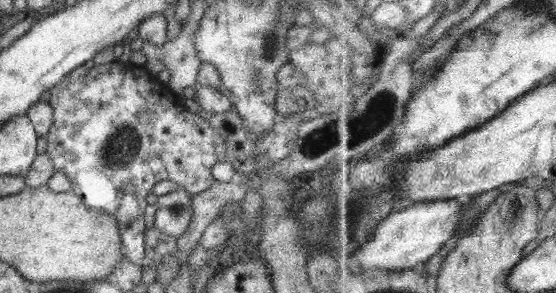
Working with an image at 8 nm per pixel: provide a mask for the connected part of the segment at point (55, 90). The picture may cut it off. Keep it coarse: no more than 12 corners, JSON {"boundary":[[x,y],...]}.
{"boundary":[[144,66],[52,86],[45,154],[141,266],[153,184],[213,183],[224,140]]}

